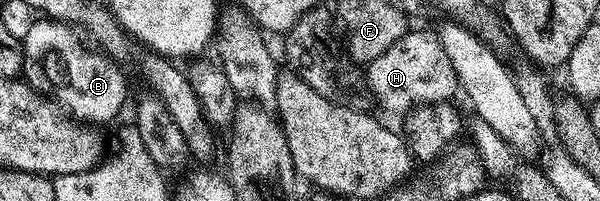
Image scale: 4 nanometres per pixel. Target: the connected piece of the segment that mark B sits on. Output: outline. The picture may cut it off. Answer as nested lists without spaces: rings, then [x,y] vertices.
[[[48,18],[37,19],[39,20],[28,28],[25,38],[23,36],[21,40],[21,74],[25,82],[40,94],[52,96],[60,107],[80,123],[96,124],[95,122],[107,122],[113,119],[120,112],[127,96],[124,69],[100,51],[92,51],[81,42],[77,43],[76,31],[70,25]]]

